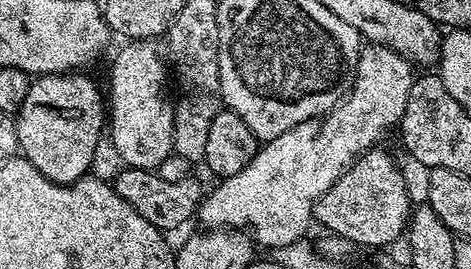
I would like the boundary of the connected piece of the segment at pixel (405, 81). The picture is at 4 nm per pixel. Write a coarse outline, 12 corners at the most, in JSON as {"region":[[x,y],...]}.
{"region":[[367,44],[321,120],[259,148],[202,198],[207,230],[270,251],[401,122],[415,76]]}

